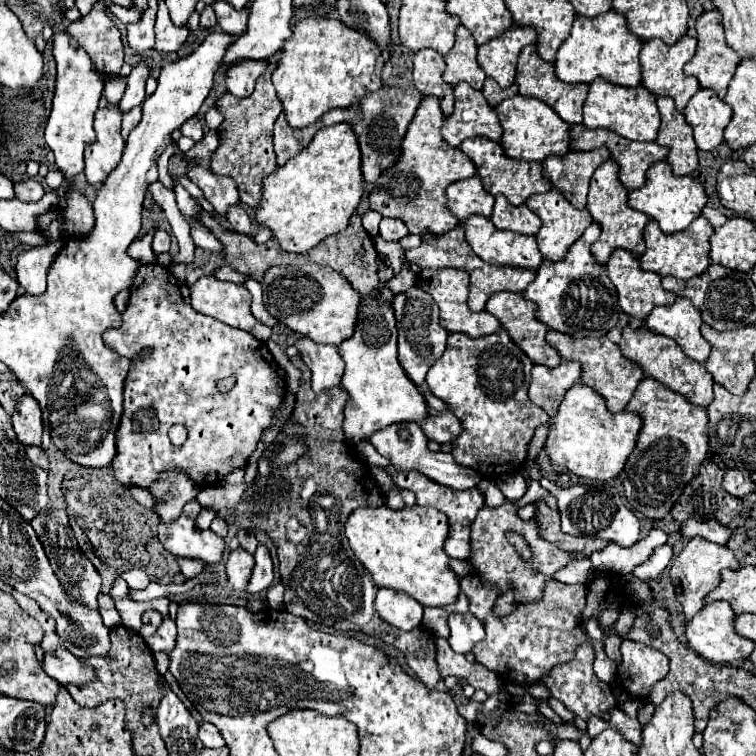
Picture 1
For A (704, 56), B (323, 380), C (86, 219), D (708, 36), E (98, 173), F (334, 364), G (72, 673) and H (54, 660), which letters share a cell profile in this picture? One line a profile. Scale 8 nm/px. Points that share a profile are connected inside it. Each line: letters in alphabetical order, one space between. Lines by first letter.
A D
B F
C
E
G H

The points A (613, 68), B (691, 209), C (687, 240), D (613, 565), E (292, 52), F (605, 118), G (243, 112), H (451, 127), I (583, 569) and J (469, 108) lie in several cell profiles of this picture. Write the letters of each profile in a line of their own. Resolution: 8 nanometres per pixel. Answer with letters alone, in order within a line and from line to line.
A
B
C
D
E
F
G
H J
I

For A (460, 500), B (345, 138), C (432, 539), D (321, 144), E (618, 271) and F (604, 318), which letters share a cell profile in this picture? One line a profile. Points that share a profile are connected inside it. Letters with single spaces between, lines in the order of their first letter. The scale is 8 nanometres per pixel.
A
B D
C
E
F

